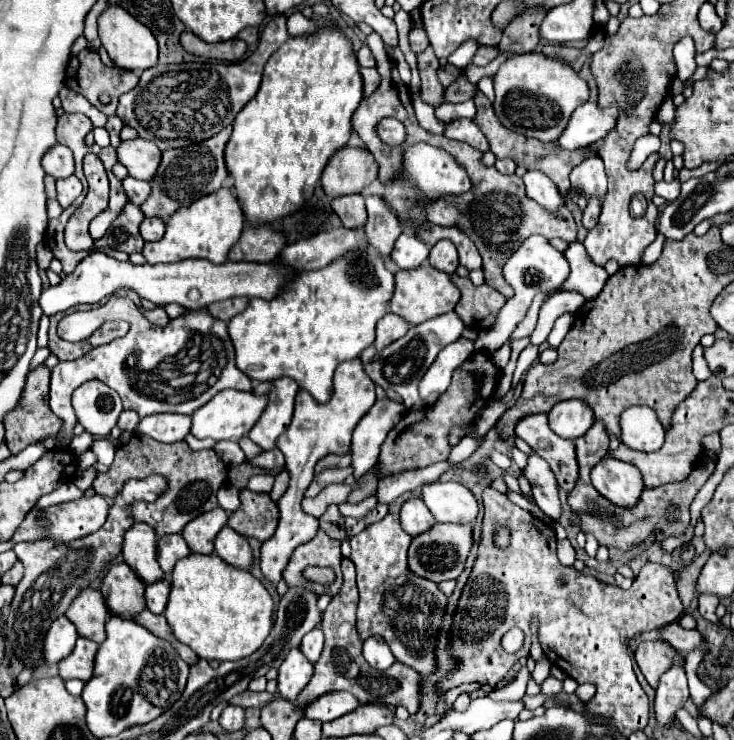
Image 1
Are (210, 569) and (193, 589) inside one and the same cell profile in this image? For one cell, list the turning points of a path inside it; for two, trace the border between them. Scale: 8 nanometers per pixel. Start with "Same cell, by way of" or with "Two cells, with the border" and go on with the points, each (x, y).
Same cell, by way of (200, 578)

